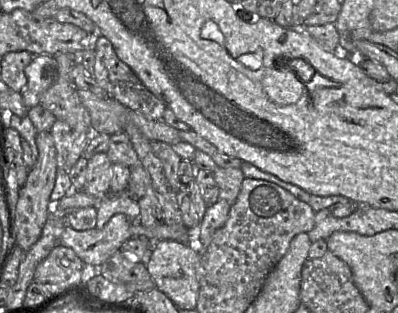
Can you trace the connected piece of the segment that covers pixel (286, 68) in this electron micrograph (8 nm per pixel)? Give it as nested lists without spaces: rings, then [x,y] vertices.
[[[285,61],[266,71],[263,89],[268,98],[277,105],[286,106],[296,103],[304,91],[304,80]]]

